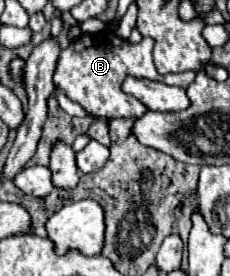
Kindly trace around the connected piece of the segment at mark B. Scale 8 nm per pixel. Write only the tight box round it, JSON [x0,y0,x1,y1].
[54,30,196,118]

